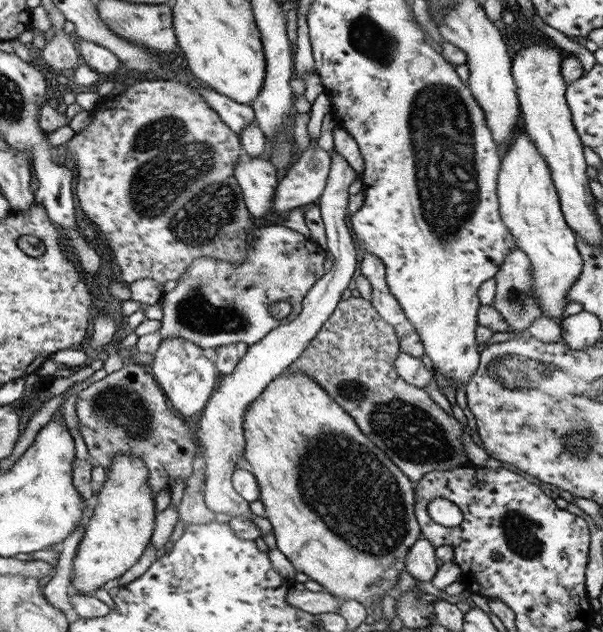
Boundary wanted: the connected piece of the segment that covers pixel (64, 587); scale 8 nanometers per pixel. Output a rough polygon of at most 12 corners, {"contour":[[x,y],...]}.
{"contour":[[82,516],[60,543],[56,572],[41,588],[48,603],[62,613],[72,608],[70,576],[78,541],[88,519]]}

